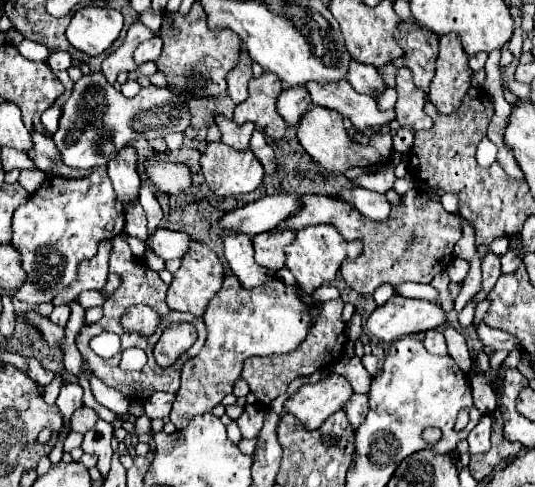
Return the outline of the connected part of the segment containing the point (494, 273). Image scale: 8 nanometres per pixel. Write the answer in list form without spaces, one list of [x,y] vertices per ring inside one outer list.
[[[488,253],[481,263],[482,270],[482,288],[475,295],[477,301],[482,301],[486,298],[487,294],[493,289],[498,278],[502,274],[500,257],[494,253]]]

